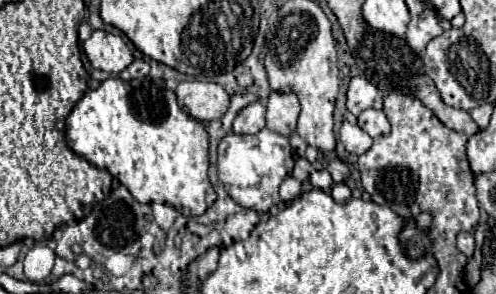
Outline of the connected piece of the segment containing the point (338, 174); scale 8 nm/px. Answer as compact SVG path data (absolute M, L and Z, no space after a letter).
M338 158L329 163L327 170L330 172L334 183L343 183L349 177L347 165L343 161L339 161Z

